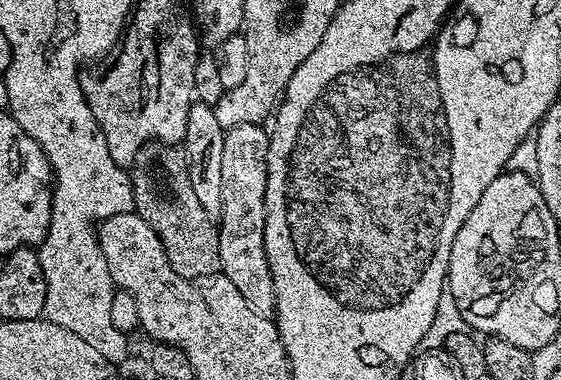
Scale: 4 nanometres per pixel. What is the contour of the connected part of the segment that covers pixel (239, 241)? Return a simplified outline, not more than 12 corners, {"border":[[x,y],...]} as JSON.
{"border":[[225,129],[220,272],[274,316],[264,250],[270,132]]}

